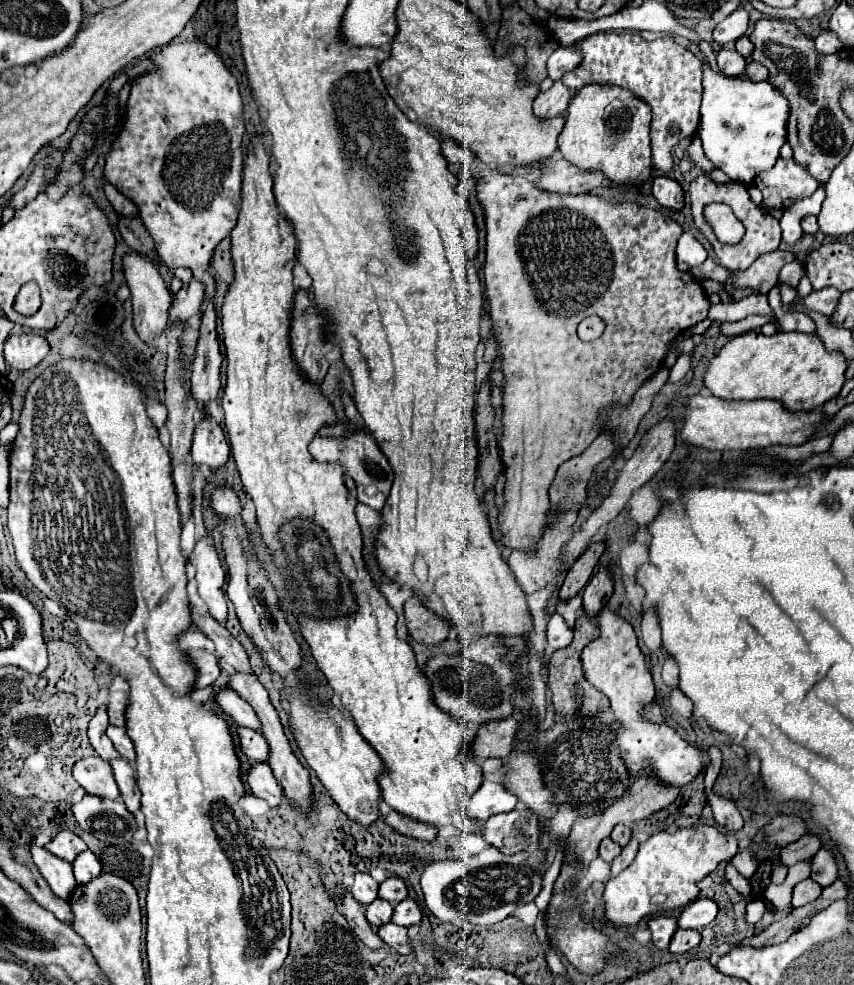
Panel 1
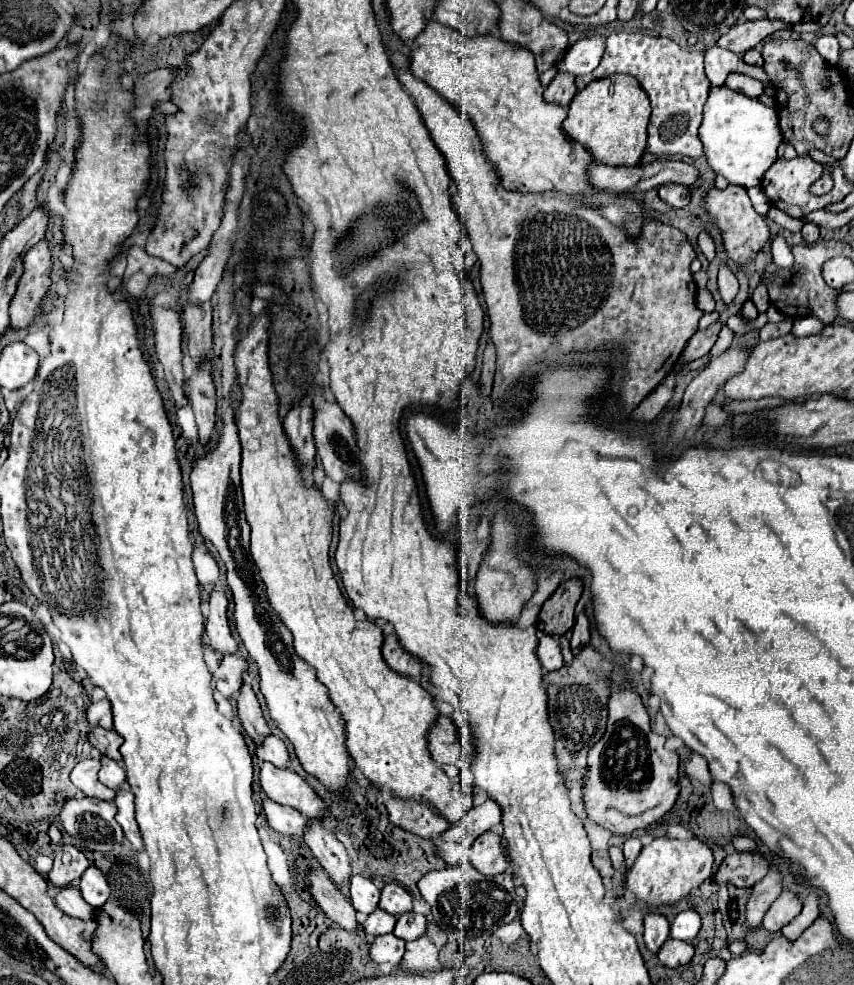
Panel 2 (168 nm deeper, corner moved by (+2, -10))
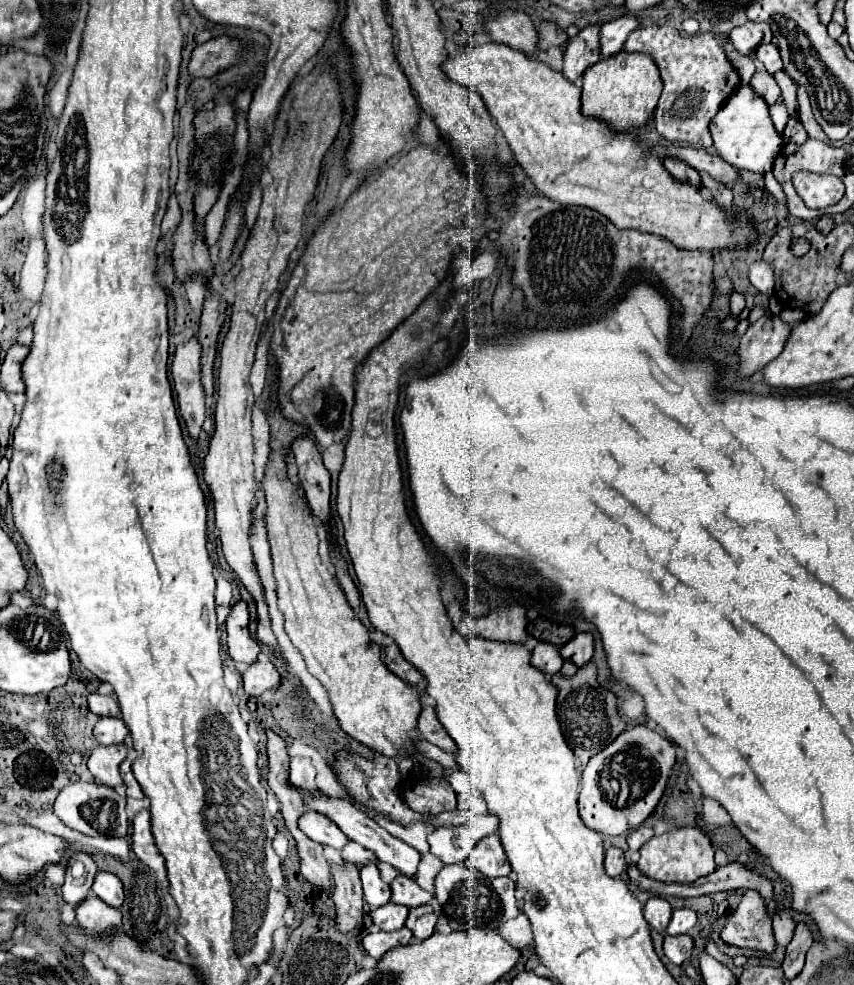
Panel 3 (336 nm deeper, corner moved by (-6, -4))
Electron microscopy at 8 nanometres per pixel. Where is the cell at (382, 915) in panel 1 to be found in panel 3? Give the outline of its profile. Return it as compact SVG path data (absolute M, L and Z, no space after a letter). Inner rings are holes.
M390 901L378 909L372 909L370 915L374 919L374 925L378 925L382 931L396 931L404 927L404 921L408 917L408 907L402 907Z

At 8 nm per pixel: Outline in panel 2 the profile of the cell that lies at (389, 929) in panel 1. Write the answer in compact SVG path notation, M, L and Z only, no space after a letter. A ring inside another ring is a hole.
M392 933L380 935L380 937L376 937L376 939L372 941L372 945L370 945L372 961L378 963L378 965L388 963L388 965L396 967L396 965L400 965L400 961L402 961L404 945L406 945L406 943L404 943L402 939L398 939L398 937L394 937Z

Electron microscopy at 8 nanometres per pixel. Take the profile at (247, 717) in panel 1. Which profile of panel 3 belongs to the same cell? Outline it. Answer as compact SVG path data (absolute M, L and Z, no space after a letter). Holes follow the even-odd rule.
M292 757L290 761L290 781L306 793L320 793L316 787L316 769L306 757Z

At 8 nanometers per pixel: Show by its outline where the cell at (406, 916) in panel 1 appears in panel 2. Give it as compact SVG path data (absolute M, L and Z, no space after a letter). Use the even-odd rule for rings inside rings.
M410 911L410 913L404 913L404 915L398 917L396 927L394 927L392 933L396 937L404 939L404 941L414 941L420 935L424 935L424 931L426 931L426 917L420 915L420 913Z

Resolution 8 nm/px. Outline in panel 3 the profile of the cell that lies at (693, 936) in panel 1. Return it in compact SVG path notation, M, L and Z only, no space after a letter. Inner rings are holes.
M666 935L664 939L664 953L674 965L682 965L684 961L688 961L692 955L692 947L694 941L690 935Z

